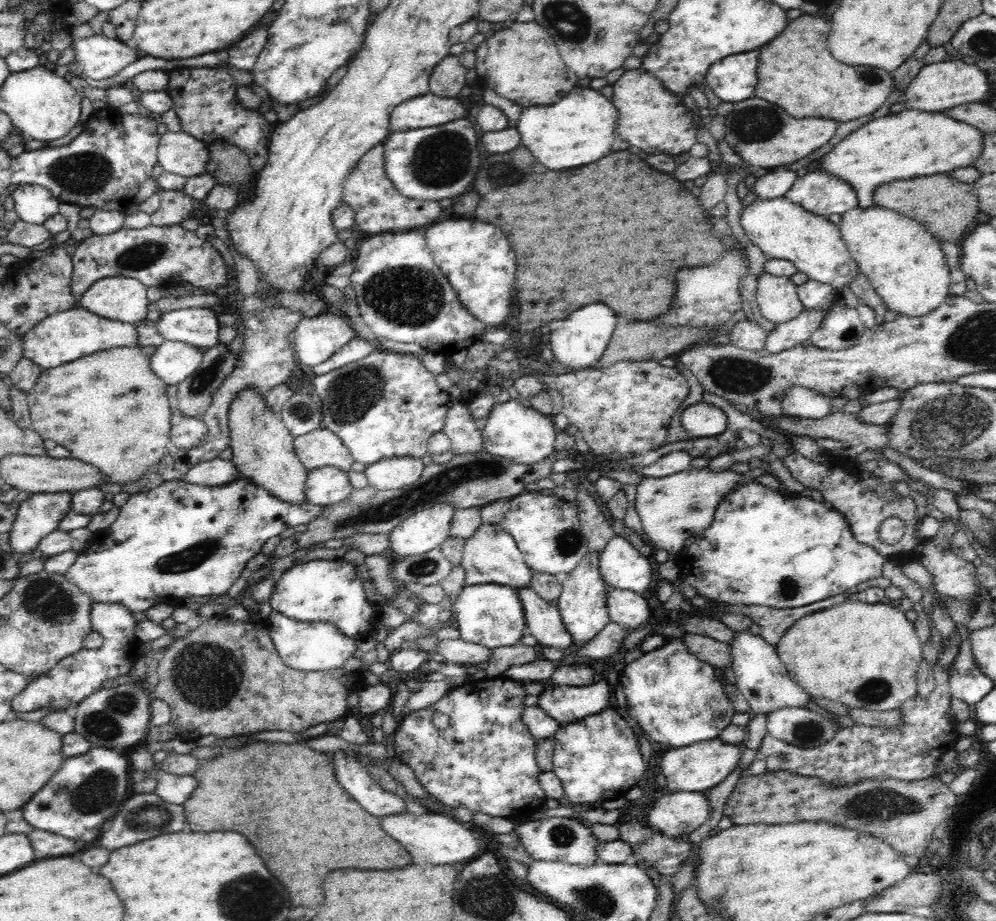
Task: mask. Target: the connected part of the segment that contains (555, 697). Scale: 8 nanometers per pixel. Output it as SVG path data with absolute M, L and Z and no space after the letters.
M601 680L590 686L550 685L538 696L538 706L561 725L606 710L613 686Z

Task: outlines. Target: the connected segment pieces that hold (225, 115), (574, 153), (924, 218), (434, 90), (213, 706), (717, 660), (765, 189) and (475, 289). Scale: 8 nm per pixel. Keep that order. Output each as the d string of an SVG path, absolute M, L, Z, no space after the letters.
M225 66L213 68L176 68L168 71L167 94L181 122L181 130L204 143L224 141L242 149L250 159L254 172L266 166L269 138L274 124L266 121L259 110L246 109L236 101L234 80Z
M574 87L570 94L552 106L523 108L518 120L522 146L526 146L540 164L550 170L572 170L592 164L612 150L618 112L612 102L589 87Z
M934 174L910 180L896 180L884 186L878 186L873 192L874 204L893 210L919 222L925 229L940 240L959 243L967 231L976 224L976 216L980 212L978 197L974 186L959 182L948 174Z
M449 55L434 70L429 83L430 94L446 98L459 97L466 79L466 68L457 56Z
M212 616L204 622L193 624L191 631L188 632L185 638L173 641L172 644L166 648L166 652L164 652L164 656L162 656L160 662L156 664L156 671L159 682L155 686L155 689L149 693L150 698L160 698L160 700L164 700L164 702L168 704L171 708L170 724L174 725L177 738L182 741L186 740L186 742L197 741L207 734L214 734L214 736L217 736L218 740L221 740L238 735L253 735L258 732L266 732L266 730L287 730L288 732L299 733L307 728L316 726L316 724L332 722L336 720L336 718L348 716L350 713L346 706L346 696L348 696L350 692L358 693L360 690L366 688L363 673L360 670L346 671L344 667L340 667L316 672L304 672L286 666L280 655L278 655L278 651L276 651L276 646L273 643L270 633L262 624L259 622L247 623L241 620L226 620L226 618L218 619L216 616Z
M696 633L683 635L684 645L701 662L711 664L716 670L732 667L732 653L730 646L724 641Z
M781 167L770 170L765 176L757 178L754 190L758 199L784 197L798 179L796 167Z
M444 216L423 229L427 248L450 281L464 309L484 322L486 328L501 327L512 310L512 289L516 274L516 256L506 240L506 234L492 224L462 216Z

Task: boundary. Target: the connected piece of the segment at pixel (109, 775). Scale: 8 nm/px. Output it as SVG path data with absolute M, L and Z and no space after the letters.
M90 747L88 752L67 758L30 802L22 806L23 818L33 828L62 834L66 838L90 842L101 835L102 824L116 816L128 796L132 766L126 754L108 747Z

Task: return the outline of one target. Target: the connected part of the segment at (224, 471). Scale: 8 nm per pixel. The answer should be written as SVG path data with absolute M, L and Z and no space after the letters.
M216 457L214 460L195 464L184 474L184 478L178 481L216 486L234 482L240 476L241 474L232 460Z

